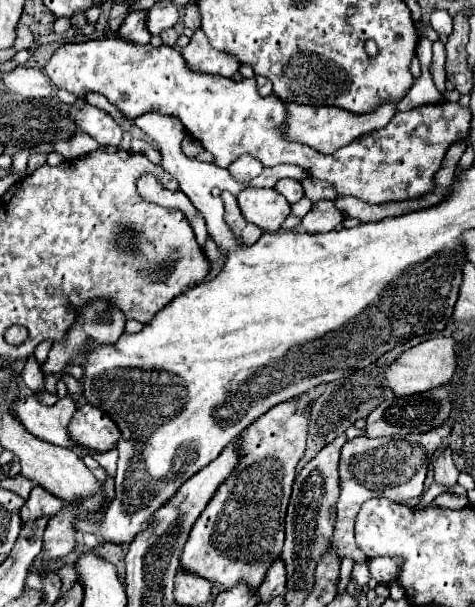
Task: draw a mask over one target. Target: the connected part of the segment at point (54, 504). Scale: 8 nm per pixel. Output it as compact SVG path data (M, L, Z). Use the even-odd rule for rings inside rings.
M36 485L30 493L30 497L26 499L24 507L20 509L22 521L28 519L36 519L36 517L52 517L60 507L62 507L62 499L60 497L52 497L52 493L46 493L46 489L42 489L40 485Z

